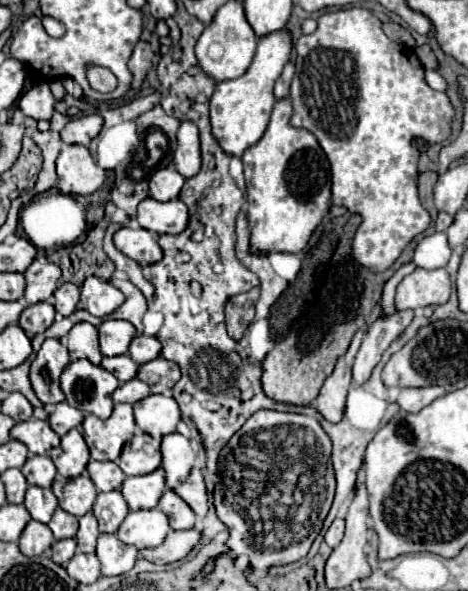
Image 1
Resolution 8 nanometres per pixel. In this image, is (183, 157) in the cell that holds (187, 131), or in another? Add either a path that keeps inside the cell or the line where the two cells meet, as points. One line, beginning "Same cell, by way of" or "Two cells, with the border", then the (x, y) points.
Same cell, by way of (186, 146)

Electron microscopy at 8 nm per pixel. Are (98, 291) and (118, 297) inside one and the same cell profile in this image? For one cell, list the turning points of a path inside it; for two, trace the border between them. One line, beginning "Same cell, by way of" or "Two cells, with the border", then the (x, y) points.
Same cell, by way of (108, 288)

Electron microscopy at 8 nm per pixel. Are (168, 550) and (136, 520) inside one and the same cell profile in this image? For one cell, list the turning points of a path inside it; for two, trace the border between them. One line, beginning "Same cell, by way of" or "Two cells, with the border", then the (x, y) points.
Two cells, with the border (139, 550), (158, 547), (166, 539), (167, 533), (169, 533), (170, 530)

